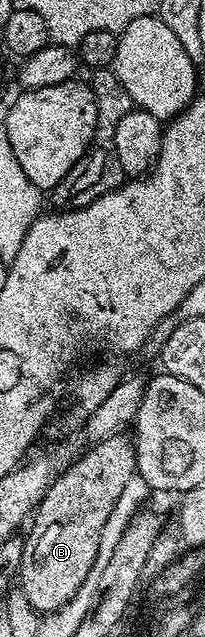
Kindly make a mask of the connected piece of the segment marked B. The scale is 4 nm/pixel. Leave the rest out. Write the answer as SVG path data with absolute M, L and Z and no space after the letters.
M125 435L110 436L88 447L73 461L69 470L51 483L33 513L17 569L17 588L29 598L29 606L40 614L53 613L69 602L79 592L97 558L102 526L125 484L137 472L135 441L130 435Z

